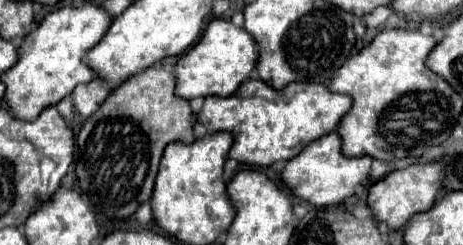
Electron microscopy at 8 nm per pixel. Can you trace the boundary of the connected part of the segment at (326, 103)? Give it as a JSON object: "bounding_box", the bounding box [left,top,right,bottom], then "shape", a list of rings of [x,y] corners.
{"bounding_box":[197,78,351,166],"shape":[[[249,78],[239,90],[227,98],[207,96],[197,122],[213,132],[231,132],[233,146],[227,158],[233,158],[249,166],[271,166],[279,160],[291,160],[309,142],[333,132],[351,108],[351,98],[347,94],[335,94],[323,84],[293,82],[283,90],[275,90],[263,80]]]}

